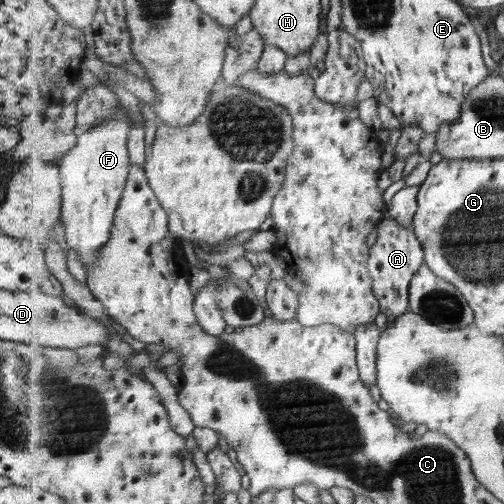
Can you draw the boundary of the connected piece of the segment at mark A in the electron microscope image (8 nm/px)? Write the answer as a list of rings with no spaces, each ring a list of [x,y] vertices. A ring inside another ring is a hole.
[[[387,213],[378,225],[375,242],[370,247],[368,268],[373,276],[373,291],[380,300],[380,310],[385,316],[395,318],[409,311],[409,292],[415,274],[425,263],[426,254],[417,233],[412,228],[400,225],[400,222]]]

